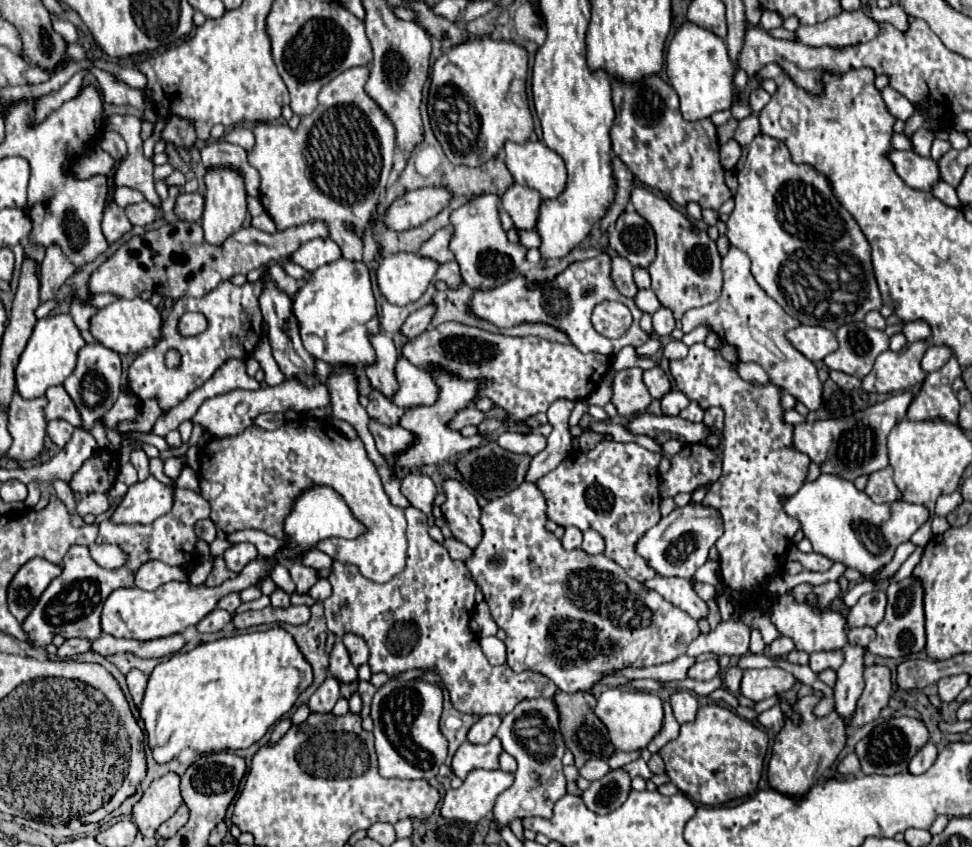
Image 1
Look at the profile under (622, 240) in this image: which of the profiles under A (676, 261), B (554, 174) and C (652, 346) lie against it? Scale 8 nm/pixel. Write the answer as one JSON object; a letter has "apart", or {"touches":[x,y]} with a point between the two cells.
{"A":{"touches":[652,230]},"B":"apart","C":"apart"}

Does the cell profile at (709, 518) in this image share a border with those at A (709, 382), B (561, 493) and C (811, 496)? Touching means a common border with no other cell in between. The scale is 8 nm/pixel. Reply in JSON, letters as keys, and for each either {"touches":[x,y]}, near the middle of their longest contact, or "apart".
{"A":{"touches":[719,515]},"B":{"touches":[641,555]},"C":"apart"}

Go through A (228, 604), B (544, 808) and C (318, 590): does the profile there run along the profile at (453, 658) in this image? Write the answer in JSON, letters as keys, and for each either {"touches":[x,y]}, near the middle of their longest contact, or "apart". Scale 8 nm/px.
{"A":"apart","B":{"touches":[527,699]},"C":{"touches":[331,590]}}

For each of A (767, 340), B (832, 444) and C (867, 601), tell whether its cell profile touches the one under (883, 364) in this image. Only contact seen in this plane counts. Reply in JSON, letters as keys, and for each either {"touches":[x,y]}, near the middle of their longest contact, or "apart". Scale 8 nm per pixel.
{"A":"apart","B":{"touches":[902,390]},"C":"apart"}

